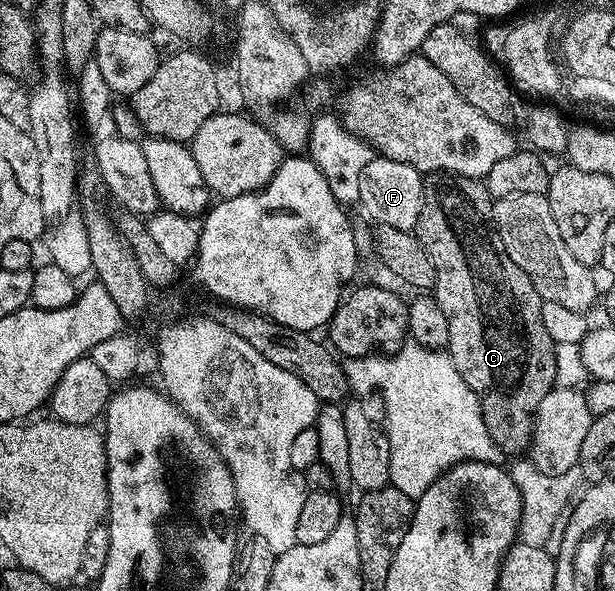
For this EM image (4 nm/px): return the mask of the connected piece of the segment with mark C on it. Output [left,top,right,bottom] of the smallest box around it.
[415,172,557,456]

